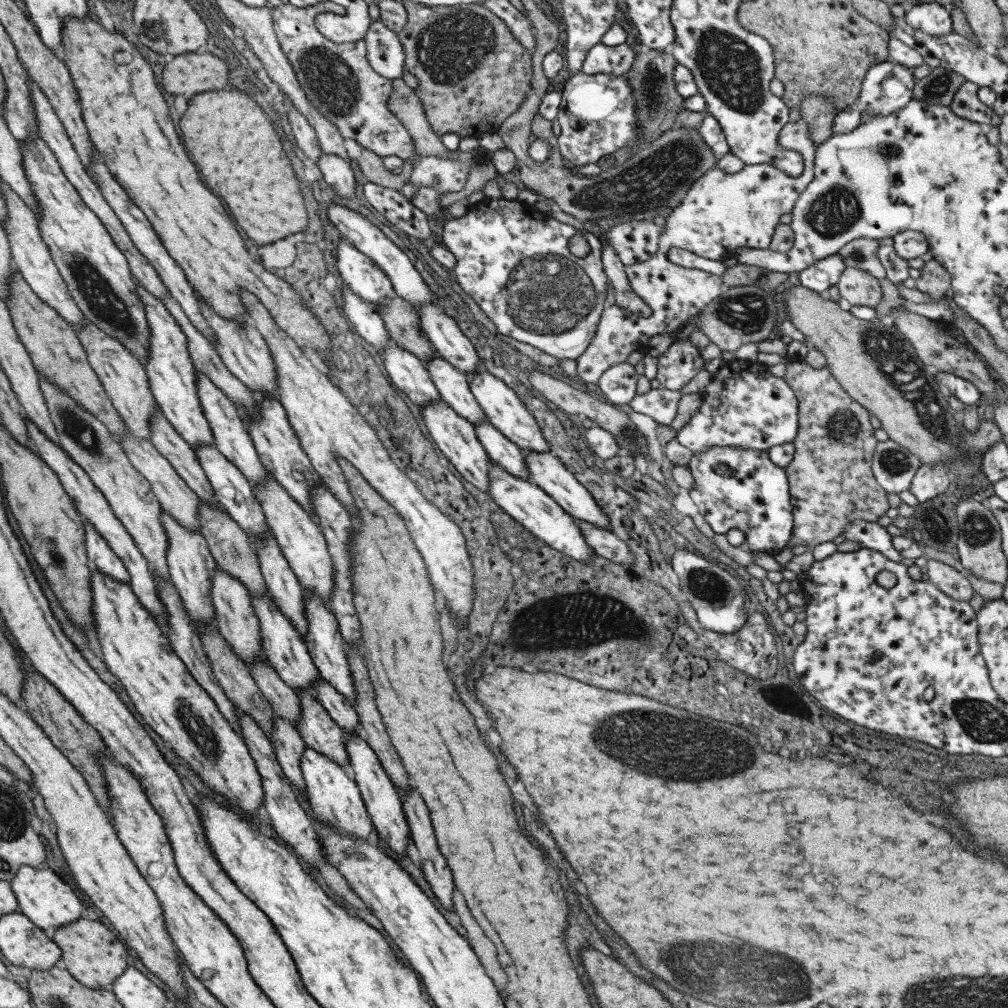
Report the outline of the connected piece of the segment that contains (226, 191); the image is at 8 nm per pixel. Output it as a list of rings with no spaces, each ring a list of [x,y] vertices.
[[[238,90],[192,96],[180,134],[206,184],[226,202],[238,226],[258,244],[272,244],[308,226],[306,206],[282,142],[262,108]]]

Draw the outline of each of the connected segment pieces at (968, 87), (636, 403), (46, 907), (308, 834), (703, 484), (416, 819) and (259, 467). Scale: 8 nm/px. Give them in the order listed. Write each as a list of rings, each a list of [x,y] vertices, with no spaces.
[[[964,82],[958,92],[954,94],[949,108],[950,111],[954,112],[954,115],[987,127],[992,120],[993,108],[985,106],[978,99],[979,88],[972,82]]]
[[[662,386],[658,389],[636,395],[629,404],[634,411],[641,412],[654,418],[658,424],[663,424],[667,420],[673,420],[678,412],[678,402],[682,395],[680,391],[668,392]]]
[[[46,865],[20,866],[10,884],[17,898],[19,911],[47,934],[80,918],[83,908],[80,898],[58,872]]]
[[[237,710],[237,717],[241,726],[240,735],[247,744],[251,757],[255,760],[261,776],[264,791],[263,804],[268,811],[271,825],[282,840],[294,846],[294,852],[296,852],[297,856],[304,858],[311,866],[316,867],[316,858],[322,855],[325,856],[321,845],[321,838],[319,838],[317,829],[314,827],[310,816],[308,816],[308,812],[301,806],[298,794],[295,792],[291,780],[283,773],[271,740],[249,714]]]
[[[714,446],[692,455],[687,467],[695,483],[688,494],[715,534],[738,529],[744,533],[745,547],[751,551],[779,551],[787,546],[793,532],[789,482],[786,471],[769,459],[767,451]]]
[[[414,787],[407,789],[402,801],[404,815],[409,823],[409,834],[420,853],[420,860],[422,860],[421,869],[423,870],[425,879],[430,883],[431,891],[438,897],[438,900],[447,909],[454,911],[452,902],[452,888],[454,888],[452,870],[448,868],[447,860],[440,852],[427,804],[423,801],[423,797]]]
[[[196,371],[197,393],[200,406],[208,420],[215,446],[237,469],[240,469],[252,486],[261,485],[268,474],[264,465],[260,462],[253,440],[247,431],[247,425],[242,420],[237,406],[219,389],[203,372]]]

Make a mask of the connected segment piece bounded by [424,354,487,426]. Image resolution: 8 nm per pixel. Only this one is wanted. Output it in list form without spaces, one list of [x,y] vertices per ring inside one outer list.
[[[437,354],[424,362],[432,382],[440,393],[441,399],[448,403],[462,418],[467,418],[473,426],[487,418],[481,404],[476,402],[470,390],[469,377],[452,366]]]

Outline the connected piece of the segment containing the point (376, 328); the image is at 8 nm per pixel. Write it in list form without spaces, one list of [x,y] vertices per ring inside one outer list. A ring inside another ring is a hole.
[[[344,284],[342,294],[343,309],[348,320],[354,325],[359,336],[375,346],[379,354],[382,355],[383,350],[388,345],[392,345],[391,336],[386,330],[382,317],[374,309],[374,306],[356,296],[348,285]]]

